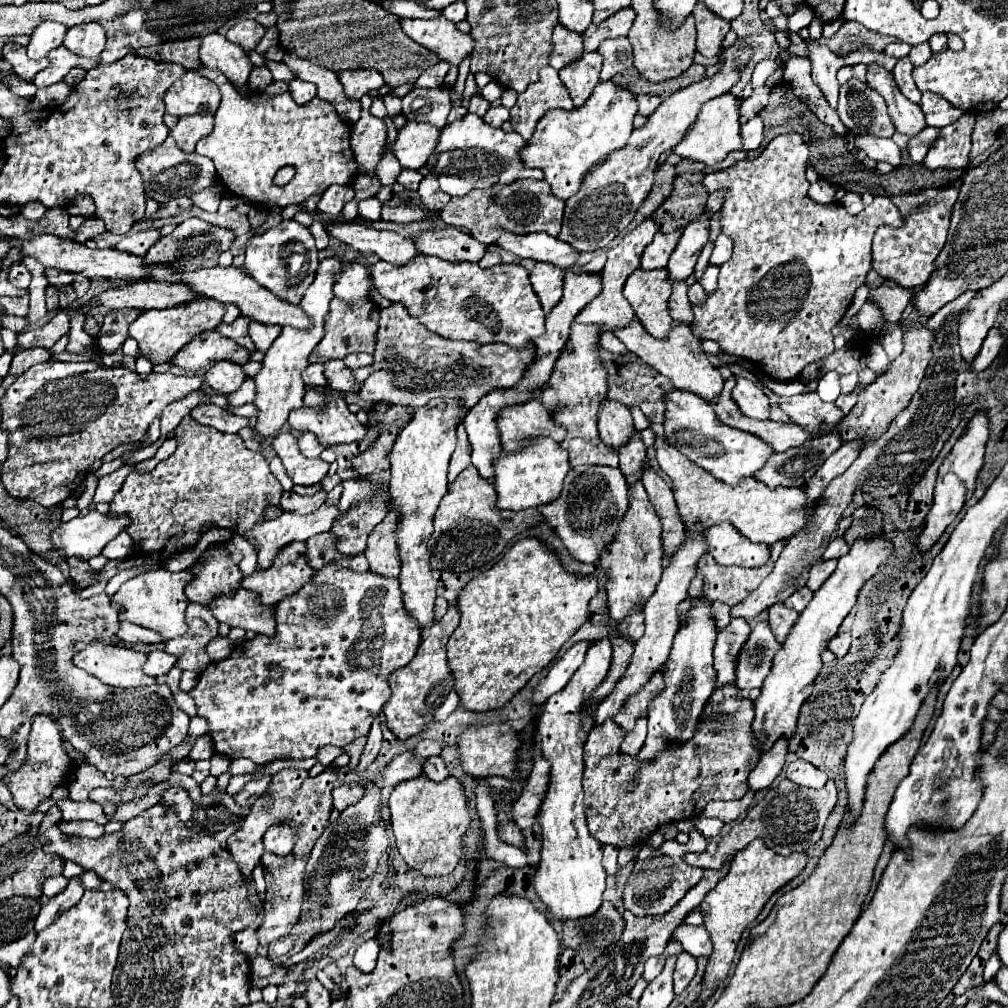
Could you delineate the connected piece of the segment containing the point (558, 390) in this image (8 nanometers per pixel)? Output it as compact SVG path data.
M652 218L644 220L636 230L626 234L622 242L608 250L608 262L602 272L602 292L580 310L570 326L570 338L556 362L556 370L548 380L548 388L542 394L542 406L548 410L550 418L568 430L564 448L570 440L582 438L584 442L598 442L598 428L596 428L596 410L598 404L608 396L608 372L600 364L602 358L598 354L598 336L600 332L614 332L616 328L628 326L634 320L634 310L622 294L624 282L628 276L640 268L640 256L646 244L652 242L654 234L658 232Z

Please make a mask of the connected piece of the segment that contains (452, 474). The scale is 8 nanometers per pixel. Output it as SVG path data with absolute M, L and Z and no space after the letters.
M458 426L458 446L452 454L450 460L450 472L448 472L448 482L454 482L456 476L470 464L470 442L468 442L468 434L464 430L464 426Z

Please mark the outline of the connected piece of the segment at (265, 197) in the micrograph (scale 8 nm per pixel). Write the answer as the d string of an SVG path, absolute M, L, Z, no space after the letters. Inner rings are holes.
M202 66L196 72L206 74L222 94L222 102L214 114L214 132L198 142L196 152L214 162L218 180L230 194L266 208L284 208L306 202L332 184L350 184L356 180L360 166L350 148L350 122L340 118L330 102L314 98L314 102L298 106L290 98L290 92L276 96L252 92L242 96L218 70ZM284 166L292 166L296 174L286 186L276 186L274 176Z

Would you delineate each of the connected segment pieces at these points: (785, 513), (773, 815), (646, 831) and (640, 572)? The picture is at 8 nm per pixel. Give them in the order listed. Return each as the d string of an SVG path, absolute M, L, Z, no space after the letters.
M656 436L654 440L654 448L660 468L674 482L674 496L678 510L682 514L686 528L692 534L718 522L730 522L748 540L772 544L790 538L794 534L800 534L810 514L814 512L814 508L806 508L806 494L802 488L770 490L768 486L762 486L762 482L754 478L742 478L740 484L728 486L724 482L718 482L716 478L710 478L710 474L706 474L704 470L698 470L698 466L694 466L684 454L674 450L674 446L664 442L660 436Z
M782 780L778 786L770 788L762 800L758 800L756 806L752 806L746 814L746 818L736 824L722 840L718 842L716 854L686 854L686 862L690 866L708 868L708 870L720 870L736 852L744 850L752 840L762 838L764 844L774 850L780 856L790 856L794 852L806 852L810 846L814 846L824 830L824 824L830 816L830 812L836 806L836 786L832 780L826 782L822 790L810 790L804 786L796 786L790 780Z
M738 686L714 690L702 714L702 726L698 726L698 734L692 738L692 742L672 744L668 750L660 752L656 760L642 766L638 764L638 756L626 756L618 752L626 732L614 720L604 722L604 726L594 726L584 744L584 808L590 834L600 844L628 848L634 844L644 844L666 822L698 818L710 800L740 800L748 792L746 778L762 754L750 728L752 720L754 704L752 700L738 698Z
M636 482L630 488L630 510L622 520L622 530L616 540L610 544L610 552L600 558L600 566L606 568L606 592L610 618L622 622L624 616L636 604L644 604L654 592L662 576L662 540L660 540L660 522L654 514L652 502L646 496L642 482Z

